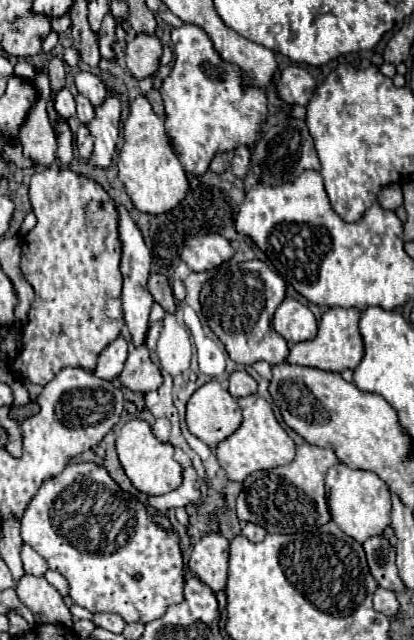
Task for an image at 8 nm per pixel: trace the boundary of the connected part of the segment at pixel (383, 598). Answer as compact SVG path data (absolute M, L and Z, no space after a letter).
M378 587L374 591L374 609L384 613L386 617L392 617L398 613L398 601L396 601L396 595L390 591L390 589L384 589L384 587Z

